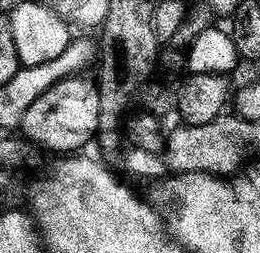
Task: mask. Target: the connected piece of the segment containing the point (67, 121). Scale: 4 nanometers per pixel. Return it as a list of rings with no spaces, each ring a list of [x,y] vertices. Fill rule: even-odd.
[[[85,75],[69,76],[66,80],[56,82],[24,114],[20,128],[26,140],[39,148],[51,148],[58,154],[70,154],[81,144],[91,143],[97,130],[98,86],[93,79],[85,80]],[[24,130],[24,131],[23,131]]]

